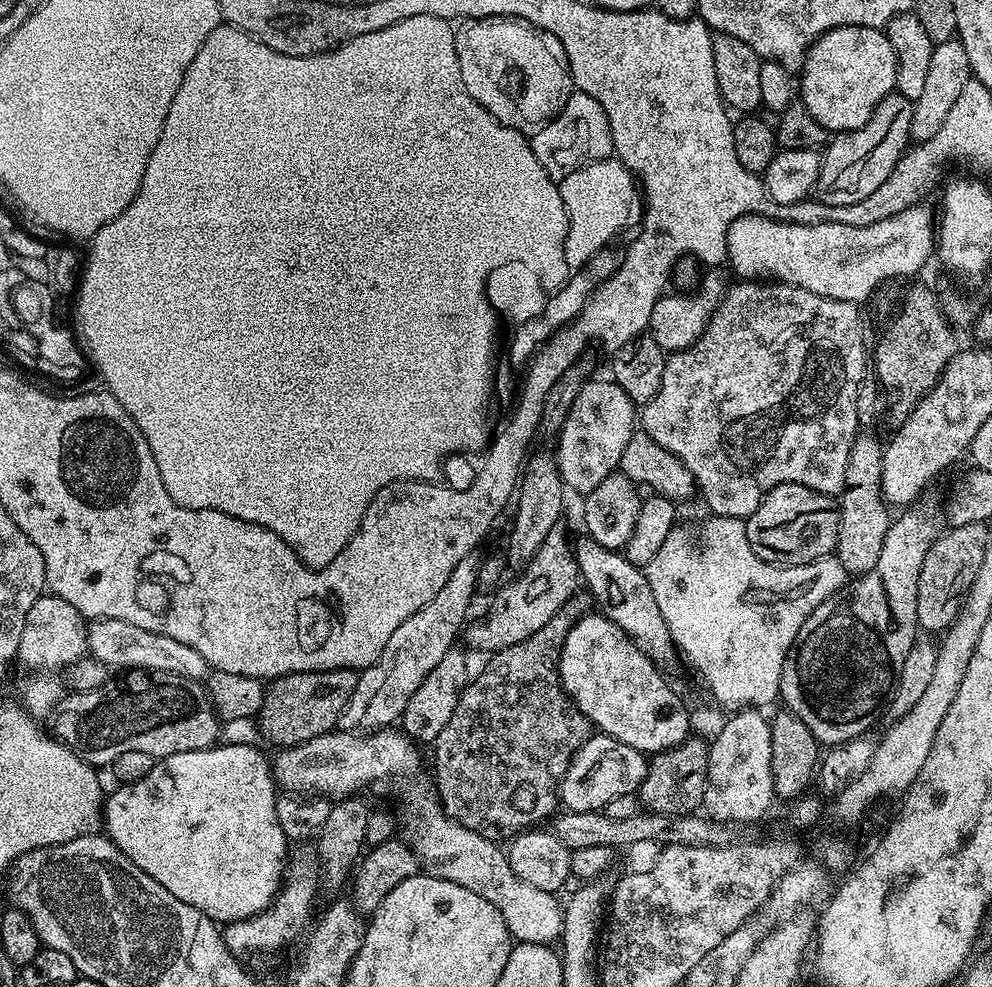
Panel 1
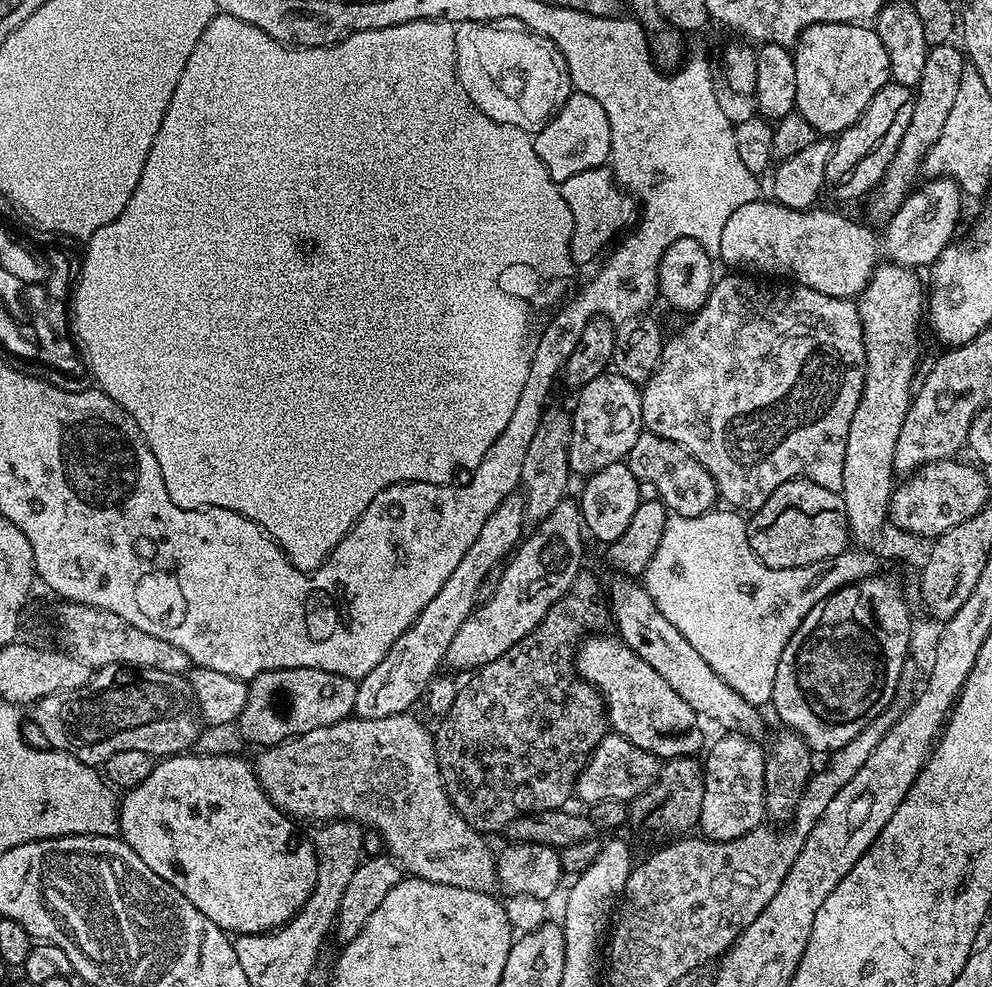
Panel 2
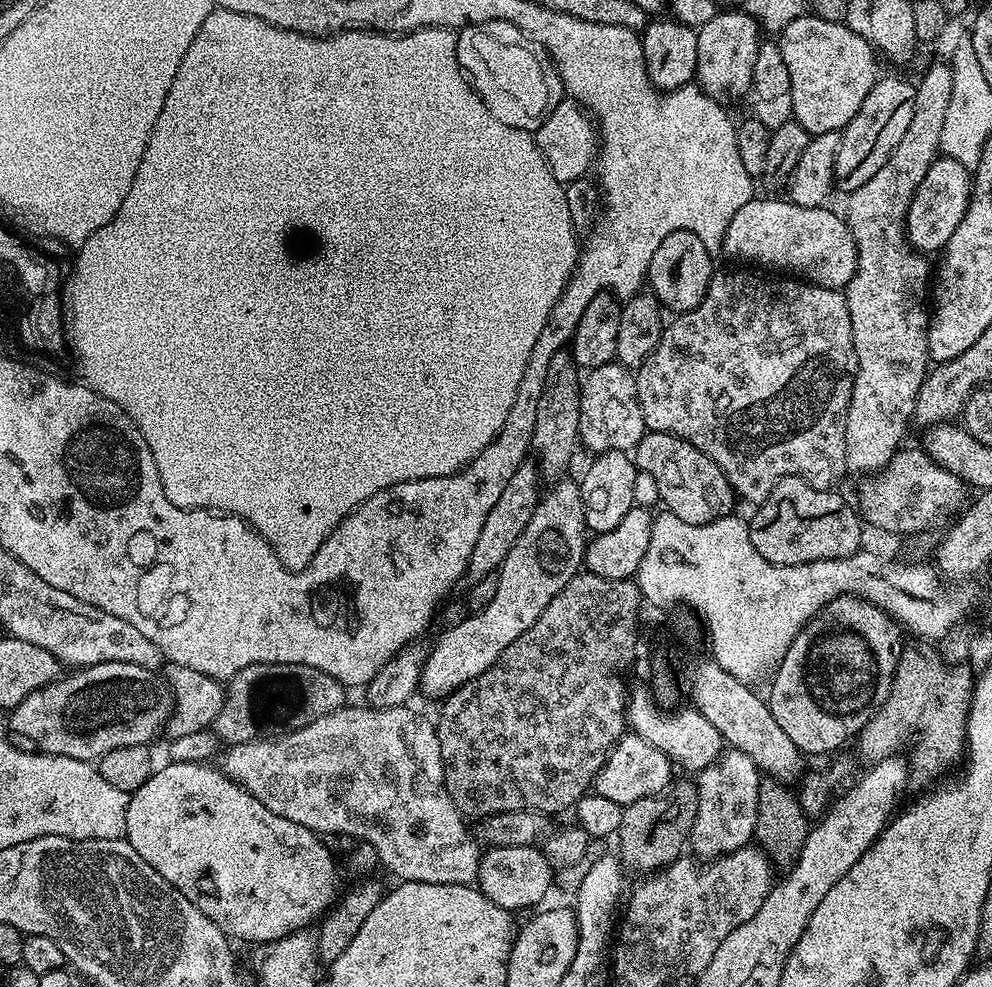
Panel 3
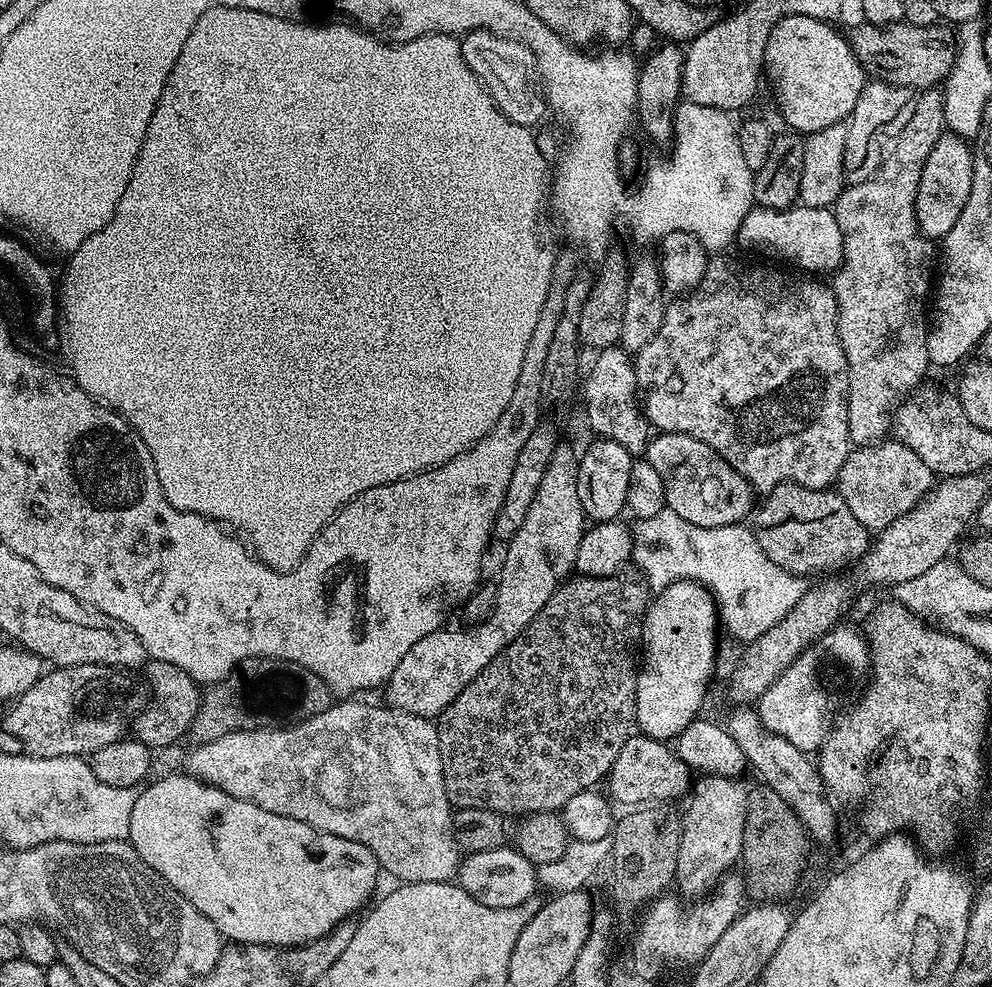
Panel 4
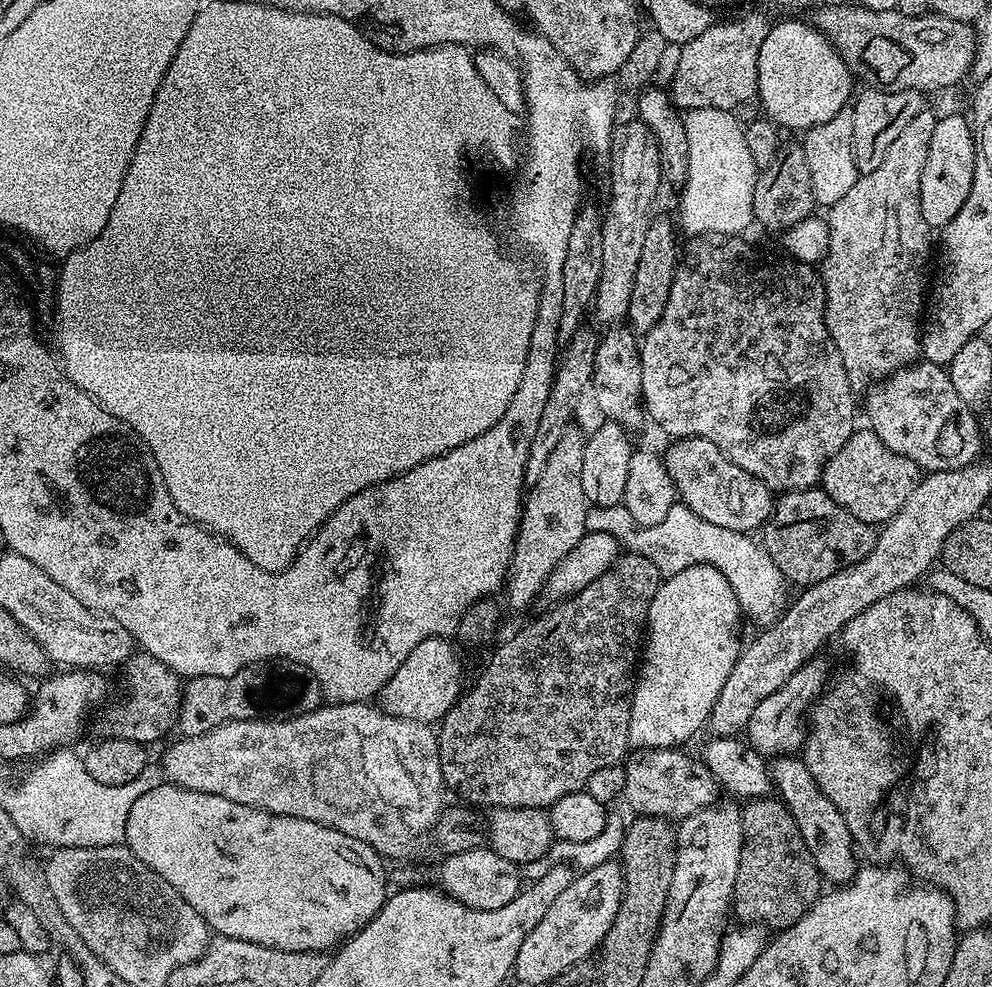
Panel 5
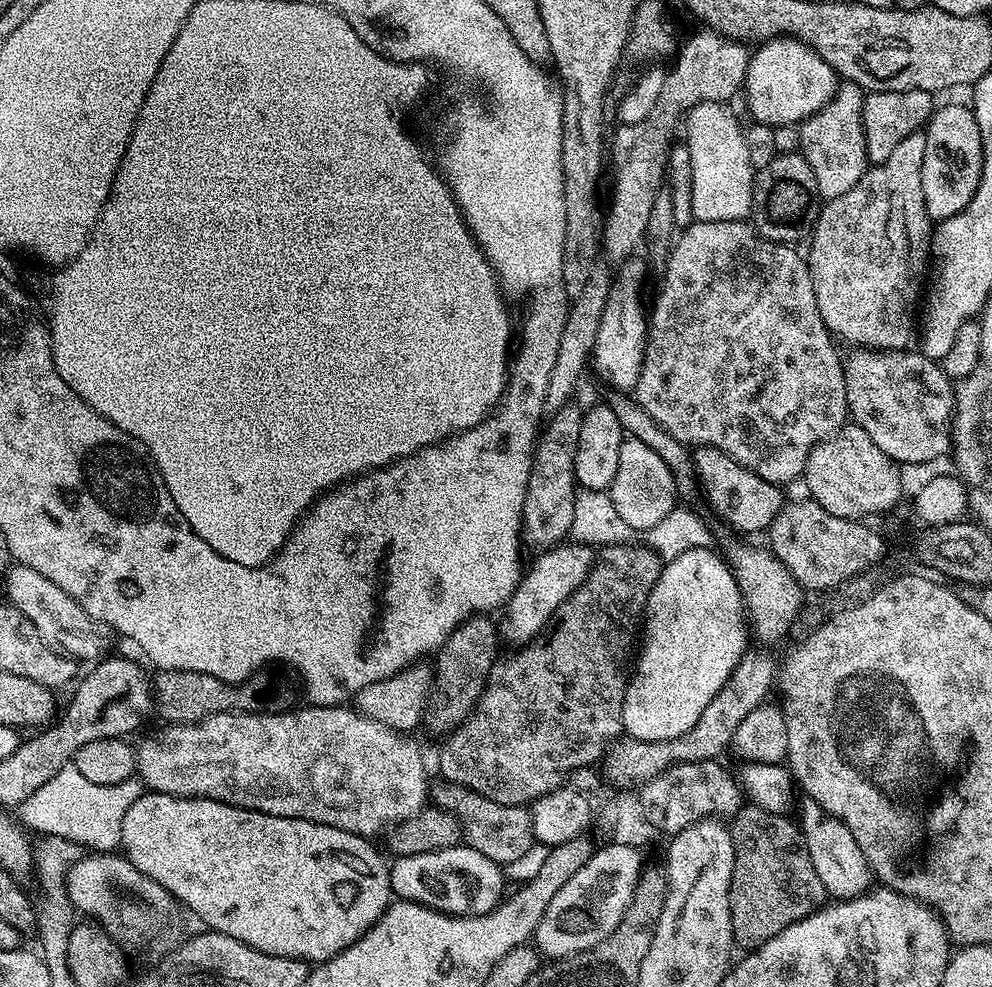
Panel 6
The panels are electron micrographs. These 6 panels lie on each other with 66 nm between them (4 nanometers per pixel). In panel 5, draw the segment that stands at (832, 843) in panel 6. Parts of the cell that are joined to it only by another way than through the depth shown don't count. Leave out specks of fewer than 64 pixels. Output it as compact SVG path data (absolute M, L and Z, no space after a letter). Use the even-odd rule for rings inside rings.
M781 754L775 757L770 764L770 775L779 799L783 800L790 810L794 822L798 822L798 830L806 842L806 850L810 850L821 877L827 883L829 880L829 885L832 886L849 883L858 871L858 852L852 843L846 818L842 818L838 806L834 806L834 802L830 802L826 794L822 794L818 782L814 782L814 776L810 774L810 770L806 770L799 755Z

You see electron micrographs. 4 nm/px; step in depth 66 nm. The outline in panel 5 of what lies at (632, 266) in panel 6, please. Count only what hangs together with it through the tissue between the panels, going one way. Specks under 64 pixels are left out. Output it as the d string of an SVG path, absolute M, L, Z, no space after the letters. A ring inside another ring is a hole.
M612 326L605 336L599 337L600 345L594 354L594 374L590 385L590 396L596 399L601 417L619 424L625 430L633 430L645 423L646 413L642 407L640 387L642 386L642 366L640 365L640 345L631 328Z

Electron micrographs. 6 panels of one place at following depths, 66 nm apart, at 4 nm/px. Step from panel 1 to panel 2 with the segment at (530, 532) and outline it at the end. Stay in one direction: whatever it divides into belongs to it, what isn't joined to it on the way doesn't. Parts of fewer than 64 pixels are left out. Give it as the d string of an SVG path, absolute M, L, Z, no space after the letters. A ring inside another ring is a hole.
M545 407L542 418L538 422L538 430L534 430L534 439L530 442L530 450L526 450L526 462L522 462L522 478L520 488L524 494L526 506L525 521L535 526L554 510L569 495L568 451L570 450L570 434L572 418L569 409Z

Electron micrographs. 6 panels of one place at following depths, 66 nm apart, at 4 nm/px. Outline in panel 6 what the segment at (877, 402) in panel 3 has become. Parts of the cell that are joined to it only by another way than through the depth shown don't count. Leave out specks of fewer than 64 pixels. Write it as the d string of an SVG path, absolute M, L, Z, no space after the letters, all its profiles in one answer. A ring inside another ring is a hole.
M911 132L905 140L898 142L898 146L894 146L894 154L890 154L890 158L886 158L886 162L871 165L868 171L864 173L864 177L858 182L854 182L854 186L850 190L846 190L846 194L827 201L821 207L820 217L816 219L816 223L810 233L812 245L809 246L808 252L806 251L806 259L808 269L812 275L812 281L814 282L814 294L818 298L820 317L824 319L824 324L833 337L839 338L841 341L844 339L848 346L871 348L873 350L904 350L909 347L908 339L911 336L913 339L914 321L918 316L918 305L921 303L922 289L926 284L924 271L927 268L929 271L930 268L930 249L934 231L934 224L933 221L928 219L928 211L924 205L924 195L922 194L922 162L925 158L926 138L924 137L924 132Z

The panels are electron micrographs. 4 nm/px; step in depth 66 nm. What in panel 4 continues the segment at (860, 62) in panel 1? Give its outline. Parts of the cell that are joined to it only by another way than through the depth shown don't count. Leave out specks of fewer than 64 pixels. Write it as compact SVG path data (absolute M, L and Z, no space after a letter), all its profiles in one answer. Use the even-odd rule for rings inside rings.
M783 16L774 26L764 55L766 72L776 83L776 100L789 129L801 134L826 130L826 126L844 124L851 116L866 83L866 73L854 54L849 37L829 21L805 16Z

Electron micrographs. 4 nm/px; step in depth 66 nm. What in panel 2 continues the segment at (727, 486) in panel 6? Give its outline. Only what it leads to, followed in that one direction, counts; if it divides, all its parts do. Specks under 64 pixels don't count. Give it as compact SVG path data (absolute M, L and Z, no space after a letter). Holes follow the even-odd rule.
M641 431L638 442L629 450L626 463L636 480L650 482L658 489L660 501L668 508L669 513L694 518L713 511L717 503L718 493L716 480L710 478L708 471L678 442L670 442L658 434Z

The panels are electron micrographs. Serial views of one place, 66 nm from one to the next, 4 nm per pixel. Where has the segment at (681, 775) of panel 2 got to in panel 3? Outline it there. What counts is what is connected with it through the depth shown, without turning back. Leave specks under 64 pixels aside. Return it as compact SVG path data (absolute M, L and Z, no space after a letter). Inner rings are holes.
M677 779L669 784L657 796L647 796L633 804L623 805L622 822L616 831L614 843L620 847L618 855L621 865L629 873L651 874L660 871L661 868L665 868L667 864L672 864L673 861L681 859L683 852L680 851L686 848L692 835L694 818L698 812L698 794L696 793L696 785L691 779L679 780Z

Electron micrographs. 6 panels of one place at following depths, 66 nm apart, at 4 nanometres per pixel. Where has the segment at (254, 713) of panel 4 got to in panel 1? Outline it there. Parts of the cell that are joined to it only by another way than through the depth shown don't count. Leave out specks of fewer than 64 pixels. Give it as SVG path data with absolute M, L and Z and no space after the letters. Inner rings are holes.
M350 668L278 676L267 685L264 693L264 705L258 713L259 731L280 744L276 746L301 744L331 732L339 725L342 710L346 710L350 694L354 694L354 686L358 686L358 675Z

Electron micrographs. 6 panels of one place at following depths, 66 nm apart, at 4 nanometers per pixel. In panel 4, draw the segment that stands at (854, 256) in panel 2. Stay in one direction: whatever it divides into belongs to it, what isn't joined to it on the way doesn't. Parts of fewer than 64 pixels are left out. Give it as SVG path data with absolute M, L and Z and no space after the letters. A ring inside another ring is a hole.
M945 134L934 142L934 150L930 150L930 158L926 158L916 195L916 221L921 234L933 242L943 241L944 236L950 234L950 226L958 222L958 214L962 214L962 206L966 206L966 198L970 198L970 186L974 182L973 155L967 139ZM753 206L740 227L738 244L744 248L753 248L764 256L785 260L786 263L793 264L788 266L804 274L835 273L844 260L844 235L842 230L838 230L836 214L832 208Z

